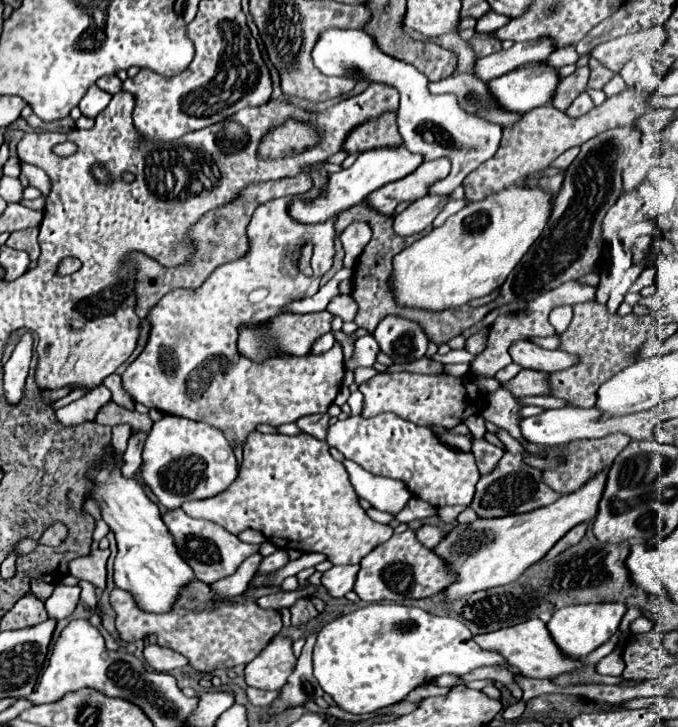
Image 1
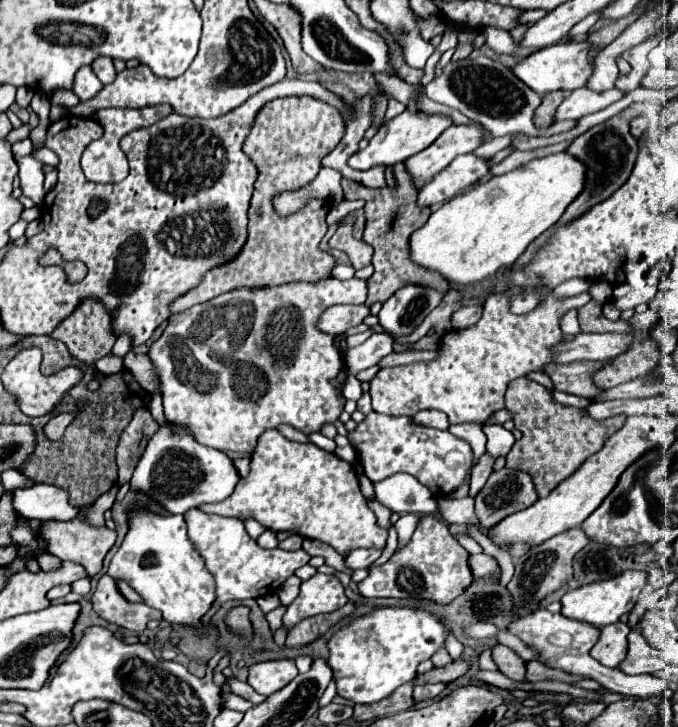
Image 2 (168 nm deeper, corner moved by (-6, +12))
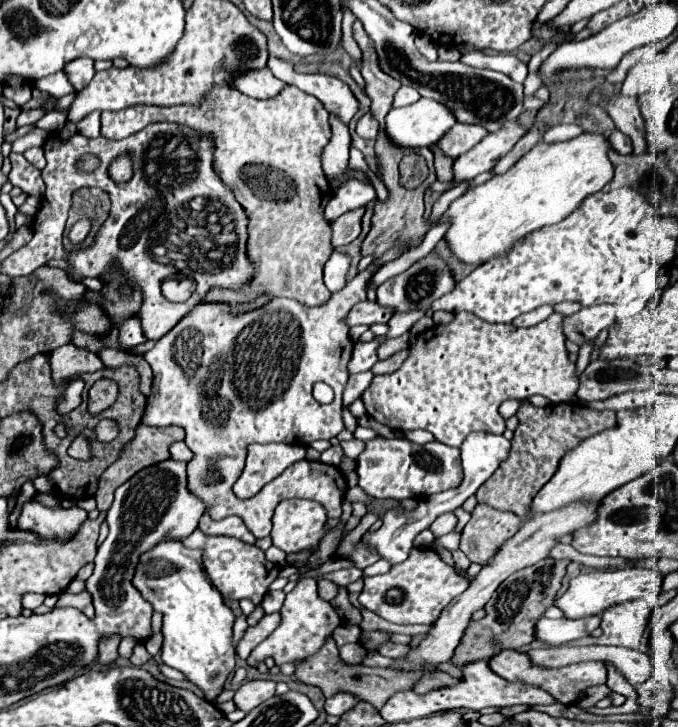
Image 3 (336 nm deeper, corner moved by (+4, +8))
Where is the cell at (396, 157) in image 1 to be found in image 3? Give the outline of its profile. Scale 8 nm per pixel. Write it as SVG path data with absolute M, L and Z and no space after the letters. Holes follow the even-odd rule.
M419 98L405 108L393 108L385 116L385 132L393 146L417 150L437 142L457 120L439 102Z

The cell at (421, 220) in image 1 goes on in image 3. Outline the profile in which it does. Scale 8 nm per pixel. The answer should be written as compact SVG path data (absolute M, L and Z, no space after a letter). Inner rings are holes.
M511 120L505 122L499 132L487 134L479 144L453 162L453 182L473 180L481 172L491 170L493 164L497 164L497 160L501 160L501 156L505 156L525 132L527 130L519 126L517 120Z

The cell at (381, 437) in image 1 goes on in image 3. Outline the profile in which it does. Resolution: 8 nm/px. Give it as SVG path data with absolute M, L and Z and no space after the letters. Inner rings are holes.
M375 436L365 442L365 450L357 456L359 486L375 498L417 498L455 488L463 480L459 448L441 444L437 440L415 444L407 438Z

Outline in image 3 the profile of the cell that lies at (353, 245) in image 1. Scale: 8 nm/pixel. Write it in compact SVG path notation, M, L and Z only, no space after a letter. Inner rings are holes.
M351 180L343 188L339 188L335 192L335 196L329 200L329 204L325 208L325 220L333 222L341 214L369 204L373 198L375 198L375 190L369 184L359 182L359 180Z

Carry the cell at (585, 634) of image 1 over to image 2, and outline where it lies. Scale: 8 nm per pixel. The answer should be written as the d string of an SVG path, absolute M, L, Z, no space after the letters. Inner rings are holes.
M625 570L625 572L621 572L621 576L579 586L579 588L569 590L569 592L563 594L563 598L561 598L561 604L563 604L561 614L569 616L569 618L575 618L575 620L585 620L585 622L589 622L589 624L593 624L597 628L603 628L607 624L617 622L623 614L633 610L635 600L639 598L645 584L647 584L647 572Z

